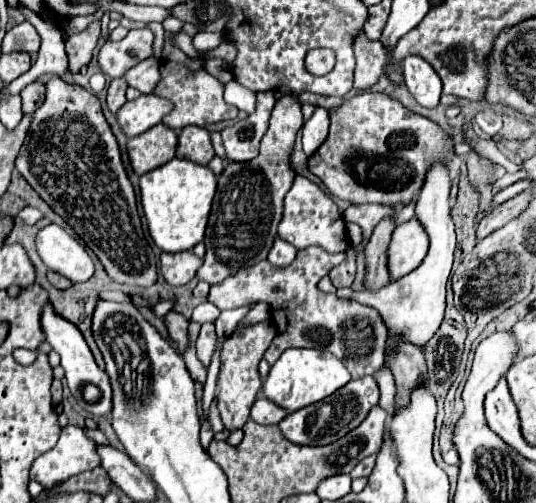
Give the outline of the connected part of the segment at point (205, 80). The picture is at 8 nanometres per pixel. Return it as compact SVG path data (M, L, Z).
M162 60L160 82L156 84L154 92L160 92L158 96L168 98L174 104L174 110L170 114L166 114L164 122L162 122L172 130L180 130L180 128L190 126L190 124L206 126L206 124L220 122L220 120L232 120L238 114L236 106L230 106L230 104L224 102L224 98L222 98L224 84L220 80L210 76L206 70L188 72L184 66L180 66L176 62L170 62L170 60Z

